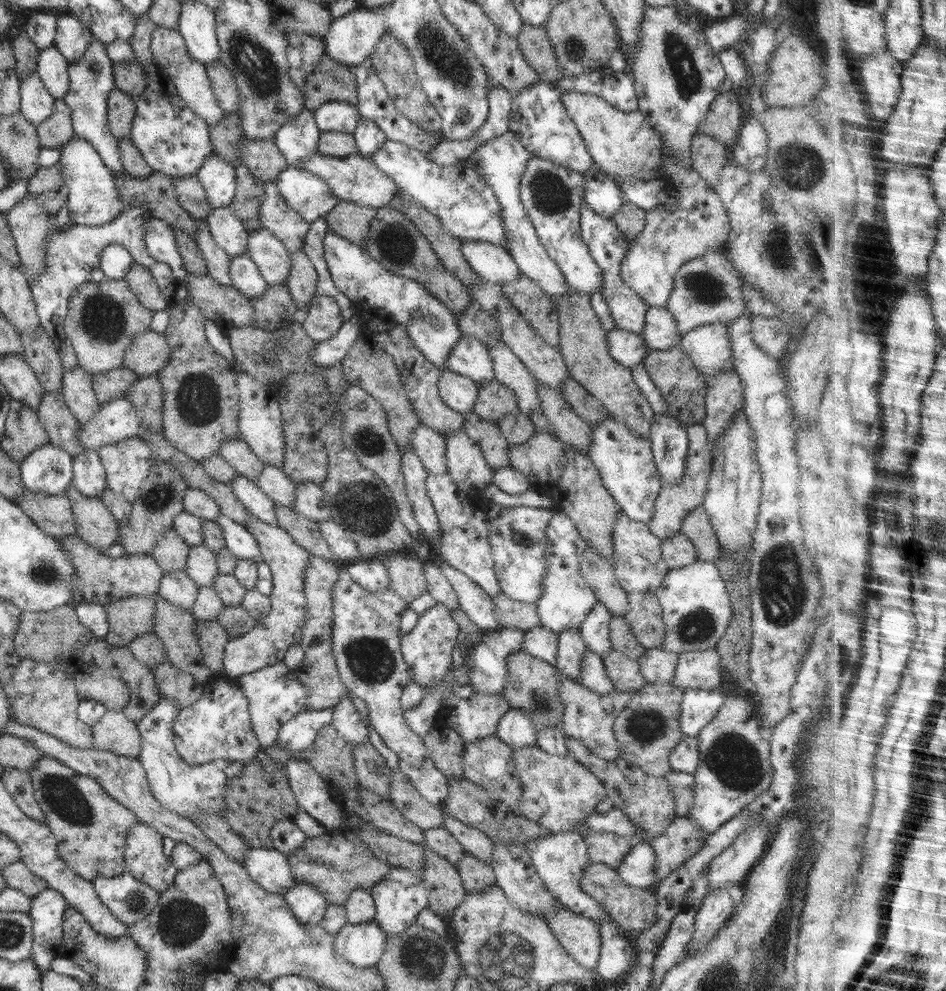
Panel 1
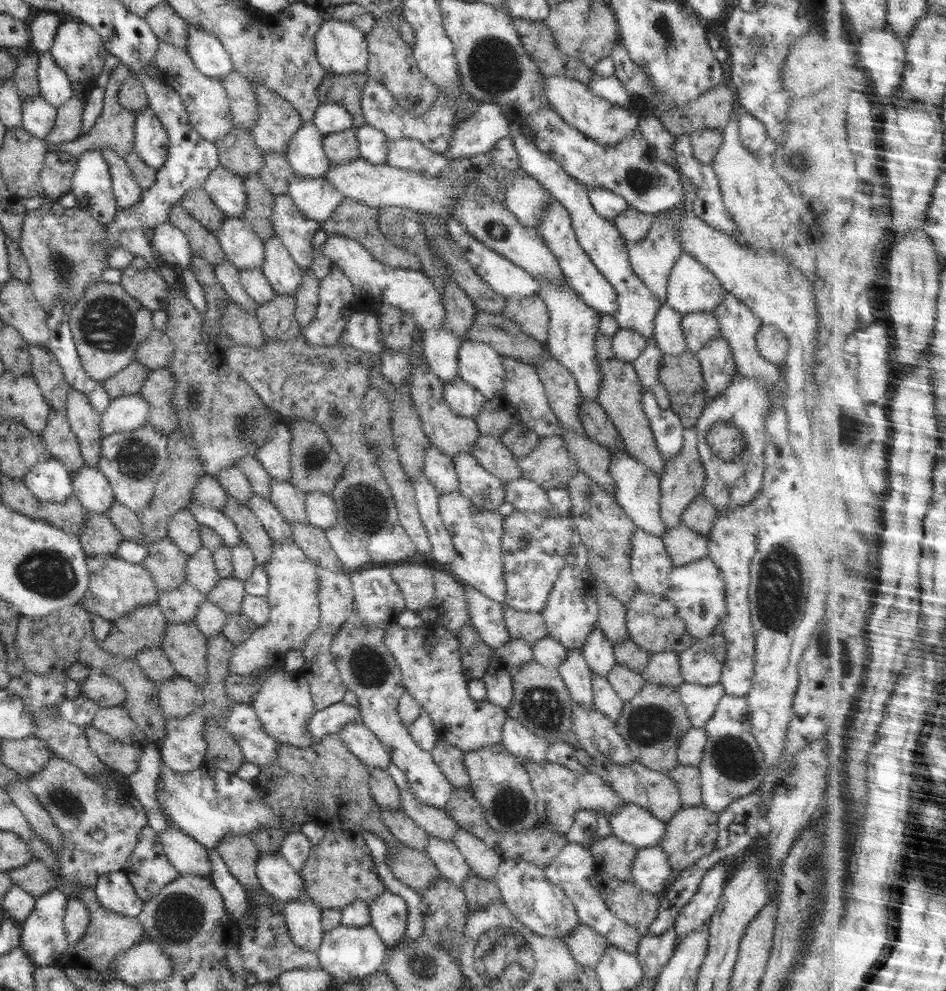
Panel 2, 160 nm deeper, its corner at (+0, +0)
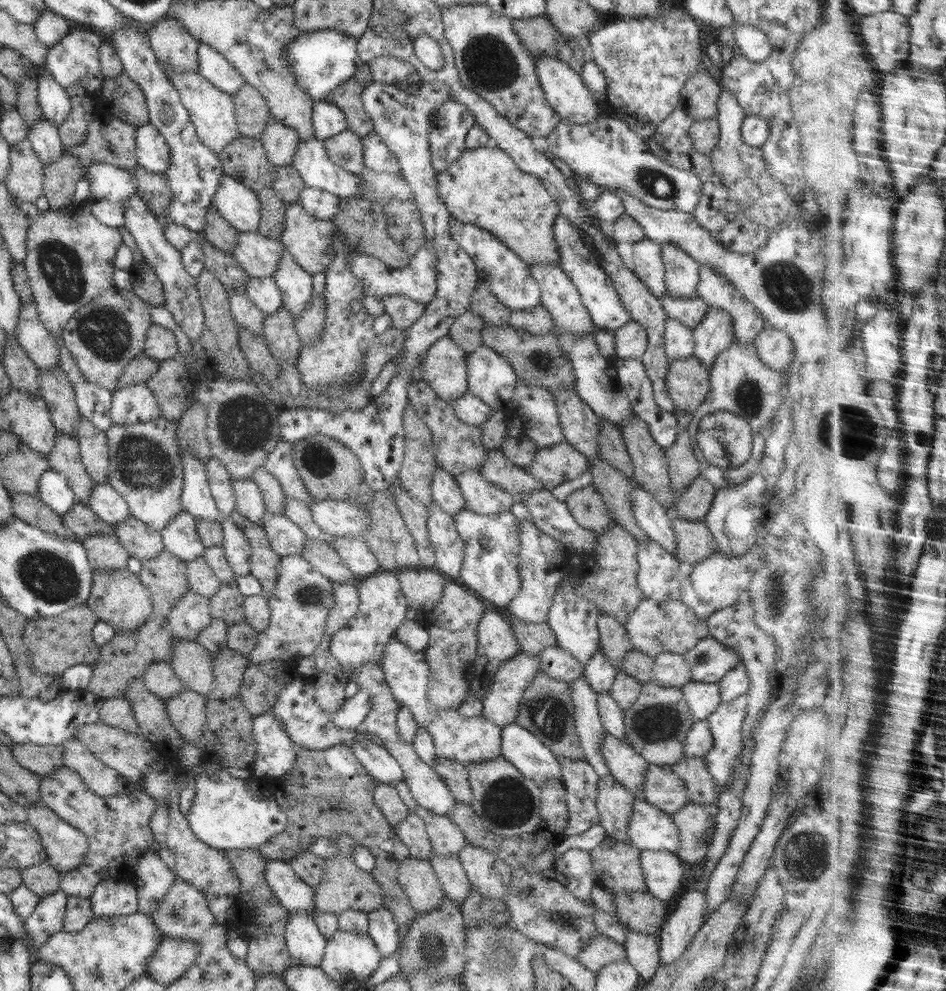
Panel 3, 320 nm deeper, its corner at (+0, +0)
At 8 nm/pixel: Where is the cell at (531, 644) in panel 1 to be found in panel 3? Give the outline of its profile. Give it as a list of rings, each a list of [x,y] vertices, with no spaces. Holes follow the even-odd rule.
[[[558,646],[545,648],[540,656],[541,670],[550,679],[570,683],[576,681],[583,674],[585,665],[576,660],[568,651]]]

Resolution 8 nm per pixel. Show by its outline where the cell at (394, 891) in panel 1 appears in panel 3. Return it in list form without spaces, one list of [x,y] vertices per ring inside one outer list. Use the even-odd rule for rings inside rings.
[[[383,905],[368,914],[367,934],[375,942],[382,959],[392,956],[399,948],[401,936],[392,913]]]

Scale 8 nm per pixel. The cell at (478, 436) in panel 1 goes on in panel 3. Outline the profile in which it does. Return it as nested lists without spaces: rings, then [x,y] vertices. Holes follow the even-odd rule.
[[[501,449],[487,451],[481,473],[486,481],[512,494],[518,503],[521,502],[520,494],[544,488],[542,482],[531,476],[525,468],[508,460]]]

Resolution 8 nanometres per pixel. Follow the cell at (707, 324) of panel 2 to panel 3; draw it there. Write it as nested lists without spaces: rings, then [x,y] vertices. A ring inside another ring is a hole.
[[[666,292],[661,296],[664,312],[667,314],[667,318],[673,318],[679,320],[682,324],[685,324],[690,330],[707,315],[708,305],[696,295],[689,299],[681,299],[671,297],[671,294]]]

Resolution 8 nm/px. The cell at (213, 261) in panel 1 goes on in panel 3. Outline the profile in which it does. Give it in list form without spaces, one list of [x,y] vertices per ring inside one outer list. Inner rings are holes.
[[[226,289],[229,292],[228,300],[233,319],[237,326],[250,331],[252,335],[263,337],[263,324],[265,314],[256,308],[256,305],[248,298],[245,292],[235,289]]]

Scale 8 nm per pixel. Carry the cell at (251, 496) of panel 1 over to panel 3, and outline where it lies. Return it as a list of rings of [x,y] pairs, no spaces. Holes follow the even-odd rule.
[[[265,511],[262,527],[278,556],[298,554],[303,551],[307,541],[305,532],[284,514],[272,514]]]

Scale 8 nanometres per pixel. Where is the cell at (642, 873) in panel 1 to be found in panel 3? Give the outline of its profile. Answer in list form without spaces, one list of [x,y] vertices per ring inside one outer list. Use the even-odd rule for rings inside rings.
[[[641,851],[641,867],[645,876],[647,892],[667,903],[683,889],[682,861],[668,851]]]

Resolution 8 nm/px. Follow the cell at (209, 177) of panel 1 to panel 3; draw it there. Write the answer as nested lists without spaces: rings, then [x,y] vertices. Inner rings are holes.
[[[223,174],[212,205],[237,232],[255,232],[260,225],[260,201],[255,191]]]

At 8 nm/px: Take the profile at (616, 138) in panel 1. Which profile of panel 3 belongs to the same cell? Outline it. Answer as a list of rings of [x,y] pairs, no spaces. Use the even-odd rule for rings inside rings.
[[[550,55],[534,57],[534,59],[536,74],[544,91],[545,99],[562,121],[576,124],[591,123],[604,114],[602,107],[598,105],[599,103],[594,96],[584,86],[580,75],[575,70],[572,70],[568,63]]]

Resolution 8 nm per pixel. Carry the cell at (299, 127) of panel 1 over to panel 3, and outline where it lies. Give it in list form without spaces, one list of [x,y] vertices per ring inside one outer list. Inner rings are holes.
[[[302,140],[291,164],[308,188],[319,188],[338,199],[362,199],[361,178],[336,166],[327,155],[324,140]]]

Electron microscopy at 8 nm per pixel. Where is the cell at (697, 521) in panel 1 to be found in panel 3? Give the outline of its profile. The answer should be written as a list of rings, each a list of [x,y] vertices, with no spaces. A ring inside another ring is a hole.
[[[700,474],[694,484],[675,502],[674,515],[691,521],[704,521],[717,490]]]

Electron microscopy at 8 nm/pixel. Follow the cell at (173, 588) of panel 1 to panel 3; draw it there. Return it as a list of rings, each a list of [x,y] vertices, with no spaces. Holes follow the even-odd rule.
[[[189,589],[172,607],[167,629],[175,640],[195,640],[211,623],[211,617],[209,599]]]

